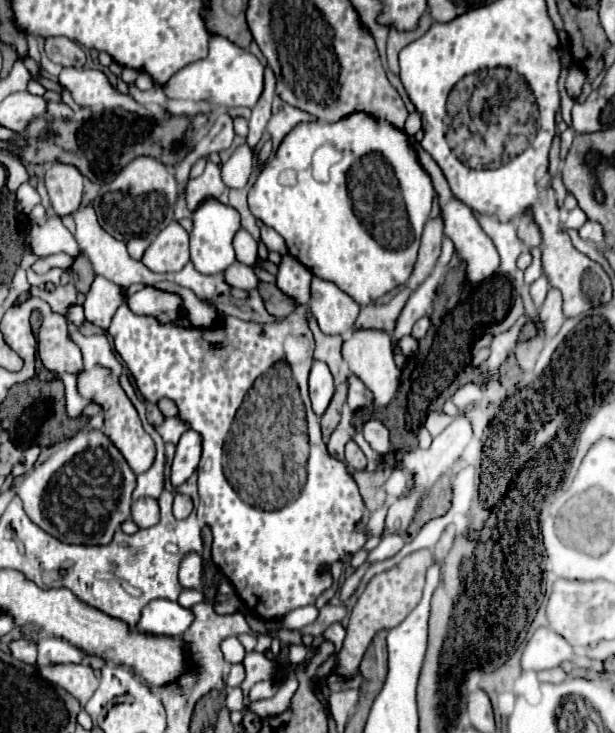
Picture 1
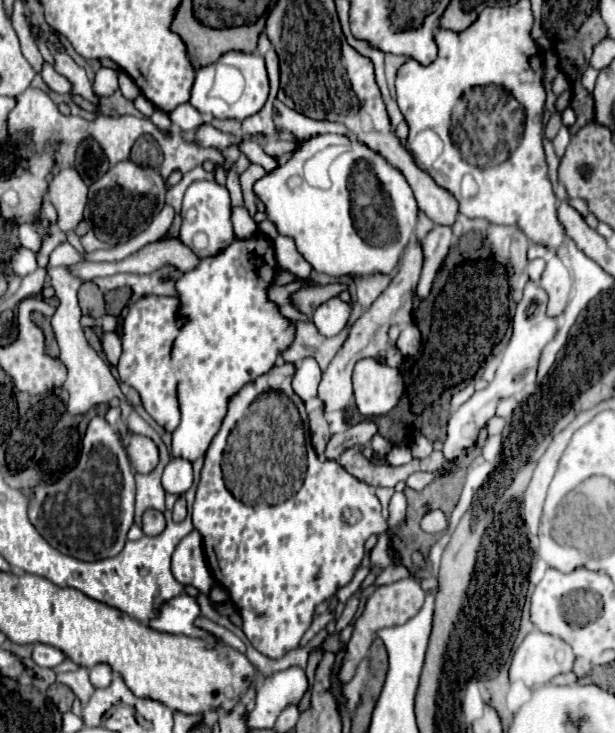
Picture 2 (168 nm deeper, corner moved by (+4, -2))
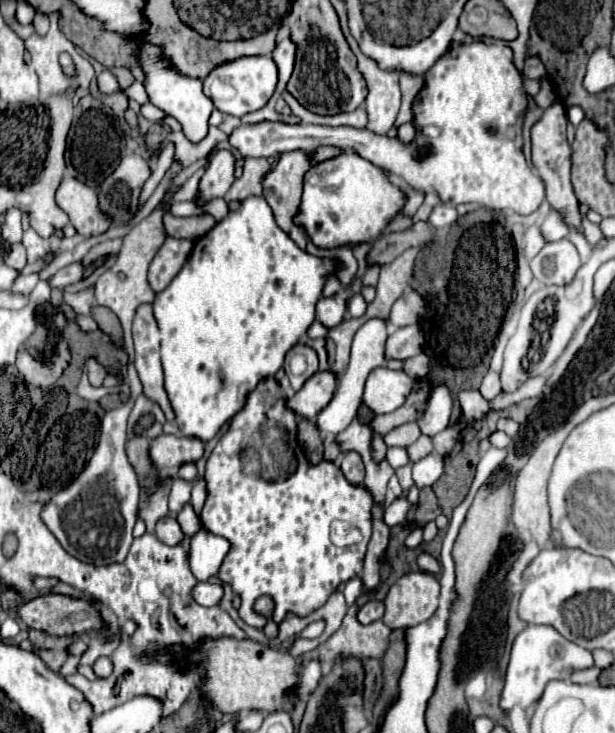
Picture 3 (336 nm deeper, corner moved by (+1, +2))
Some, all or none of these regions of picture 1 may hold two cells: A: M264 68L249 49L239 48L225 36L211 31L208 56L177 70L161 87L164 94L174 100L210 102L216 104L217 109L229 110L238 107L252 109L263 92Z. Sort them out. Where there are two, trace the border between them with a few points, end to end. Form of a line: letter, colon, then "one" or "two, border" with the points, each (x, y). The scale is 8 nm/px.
A: one

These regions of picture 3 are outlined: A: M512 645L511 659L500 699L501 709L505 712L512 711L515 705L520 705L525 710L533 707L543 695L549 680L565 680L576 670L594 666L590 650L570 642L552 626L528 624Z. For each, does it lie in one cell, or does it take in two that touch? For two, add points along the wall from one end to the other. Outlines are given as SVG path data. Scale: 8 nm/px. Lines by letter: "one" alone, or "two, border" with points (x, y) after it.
A: one

